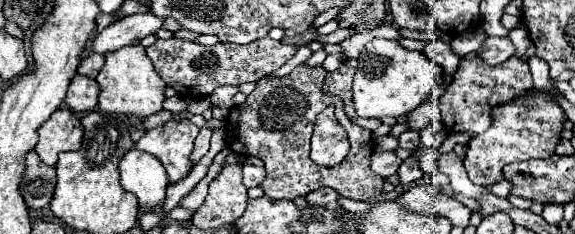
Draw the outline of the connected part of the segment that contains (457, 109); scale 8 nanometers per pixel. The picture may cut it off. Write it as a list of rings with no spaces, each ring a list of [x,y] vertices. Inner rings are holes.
[[[516,55],[494,67],[482,63],[478,57],[462,59],[450,85],[446,87],[446,93],[440,97],[442,121],[446,129],[454,133],[484,133],[490,127],[490,109],[498,103],[510,101],[516,95],[522,95],[528,89],[532,89],[528,63]]]

